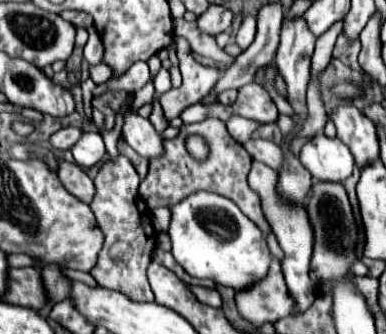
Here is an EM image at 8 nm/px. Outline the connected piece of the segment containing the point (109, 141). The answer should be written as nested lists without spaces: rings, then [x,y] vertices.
[[[122,110],[118,112],[118,116],[116,116],[116,126],[114,126],[114,130],[110,130],[110,132],[102,132],[102,138],[104,138],[104,142],[106,142],[106,156],[110,156],[110,158],[114,158],[116,154],[118,154],[118,150],[116,150],[116,142],[118,142],[118,138],[120,138],[120,128],[122,128]]]

